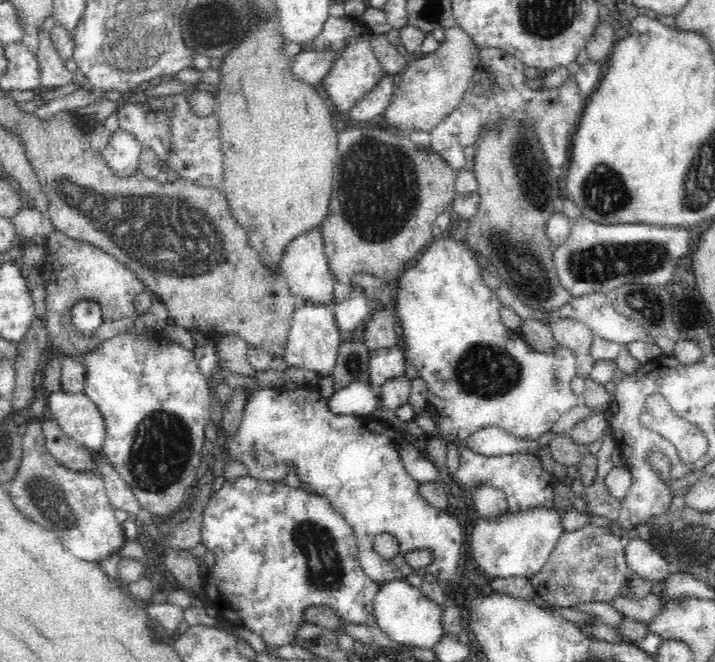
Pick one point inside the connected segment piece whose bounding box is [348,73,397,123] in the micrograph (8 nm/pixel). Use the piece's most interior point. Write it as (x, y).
(372, 105)

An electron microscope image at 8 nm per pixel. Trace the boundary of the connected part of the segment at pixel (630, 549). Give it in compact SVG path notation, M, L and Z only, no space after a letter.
M632 539L625 547L625 554L634 575L656 582L671 573L669 562L647 540Z

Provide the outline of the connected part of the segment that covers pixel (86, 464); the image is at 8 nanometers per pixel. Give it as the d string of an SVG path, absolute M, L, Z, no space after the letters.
M45 416L42 425L45 436L45 447L48 452L62 465L74 472L88 472L94 468L94 452L80 446L68 438L60 425L49 416Z

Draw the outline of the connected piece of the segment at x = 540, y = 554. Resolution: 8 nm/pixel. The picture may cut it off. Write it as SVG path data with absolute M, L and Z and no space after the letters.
M555 507L506 512L498 518L478 518L472 530L472 554L482 572L487 575L530 578L548 562L564 531L562 515Z

